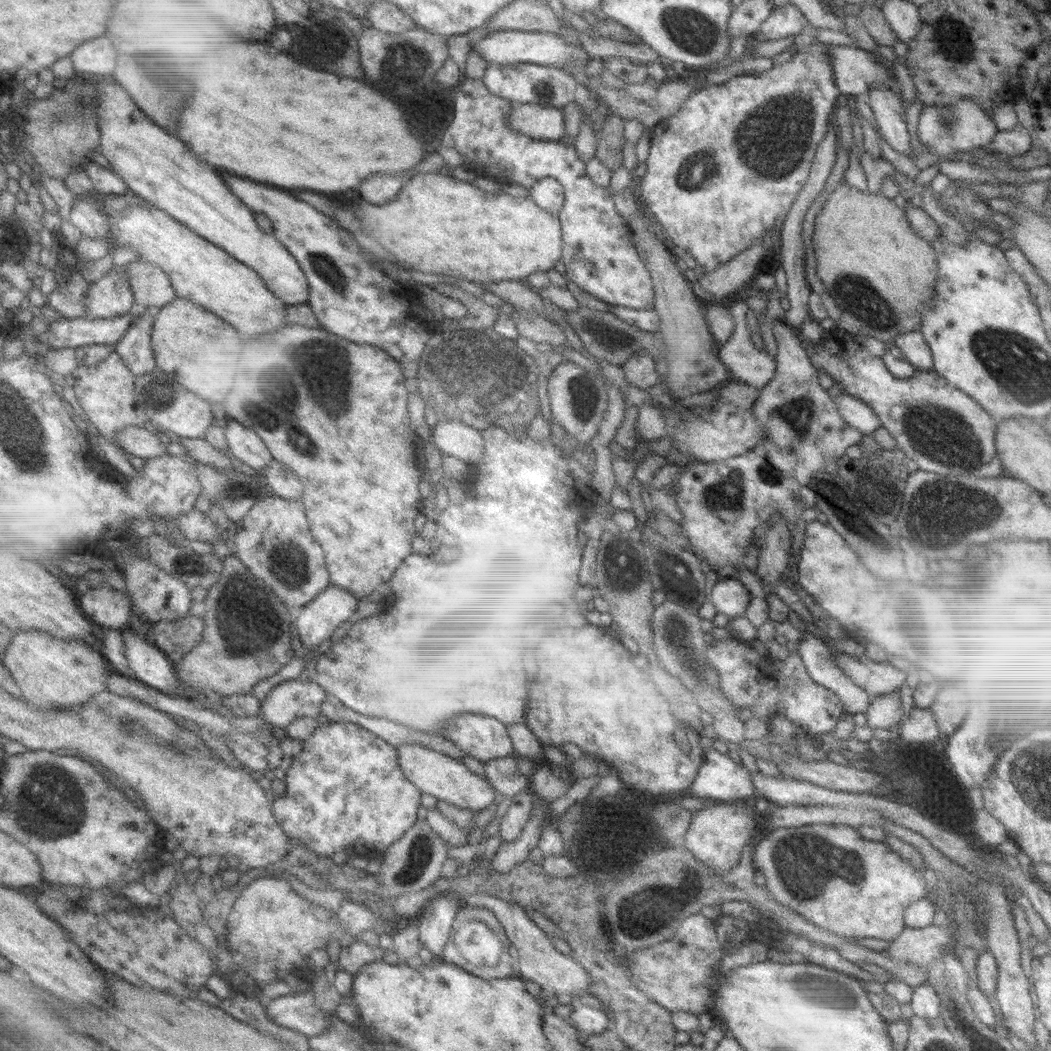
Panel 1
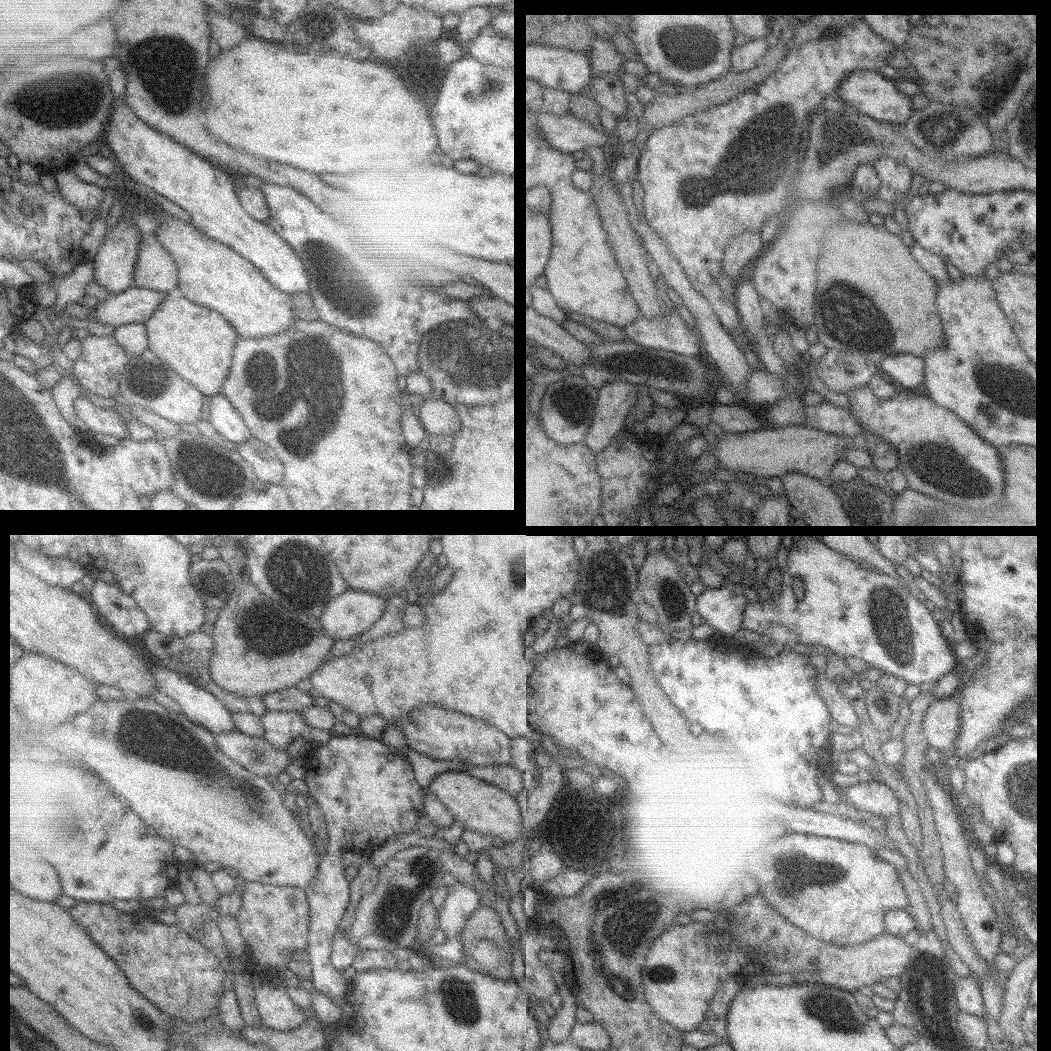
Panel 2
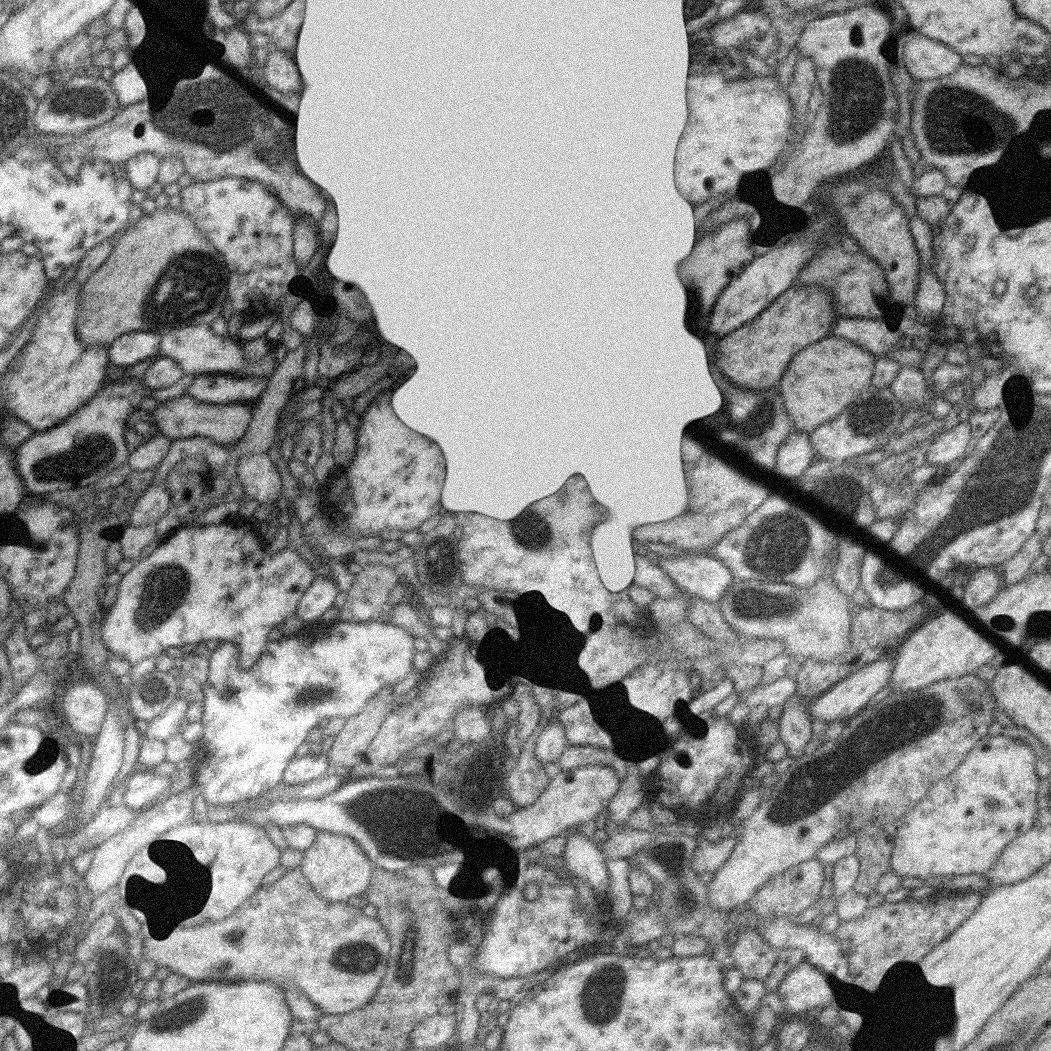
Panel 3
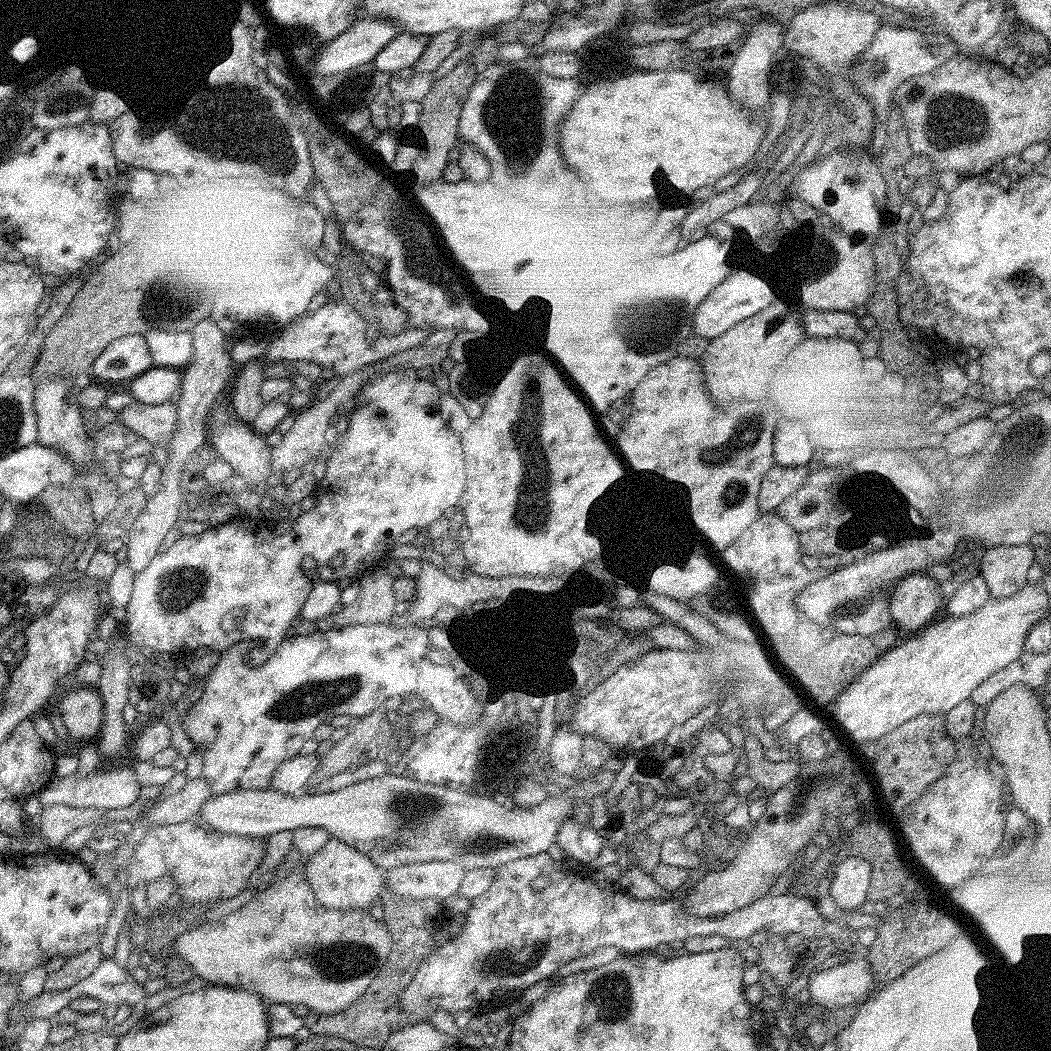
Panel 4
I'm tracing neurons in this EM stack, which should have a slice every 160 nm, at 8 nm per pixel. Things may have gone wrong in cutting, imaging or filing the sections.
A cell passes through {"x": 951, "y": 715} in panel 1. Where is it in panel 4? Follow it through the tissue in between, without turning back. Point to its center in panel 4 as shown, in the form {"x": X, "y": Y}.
{"x": 80, "y": 711}

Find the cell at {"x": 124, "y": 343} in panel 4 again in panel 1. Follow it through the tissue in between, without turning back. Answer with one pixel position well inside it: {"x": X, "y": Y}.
{"x": 914, "y": 350}

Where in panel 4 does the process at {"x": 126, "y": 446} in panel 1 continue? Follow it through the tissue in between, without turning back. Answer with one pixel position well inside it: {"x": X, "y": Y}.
{"x": 963, "y": 441}

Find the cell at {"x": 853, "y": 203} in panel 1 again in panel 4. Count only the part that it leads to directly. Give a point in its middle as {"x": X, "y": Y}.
{"x": 150, "y": 284}

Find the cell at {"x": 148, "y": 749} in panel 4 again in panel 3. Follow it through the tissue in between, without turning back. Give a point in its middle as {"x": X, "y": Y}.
{"x": 167, "y": 724}

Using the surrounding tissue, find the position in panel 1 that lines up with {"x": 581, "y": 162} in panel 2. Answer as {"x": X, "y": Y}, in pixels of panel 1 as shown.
{"x": 596, "y": 147}

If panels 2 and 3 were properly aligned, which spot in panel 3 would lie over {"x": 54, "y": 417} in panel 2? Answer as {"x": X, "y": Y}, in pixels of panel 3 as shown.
{"x": 972, "y": 449}

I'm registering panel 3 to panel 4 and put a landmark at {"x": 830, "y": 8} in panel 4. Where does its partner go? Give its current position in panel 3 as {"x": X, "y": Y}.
{"x": 832, "y": 9}

